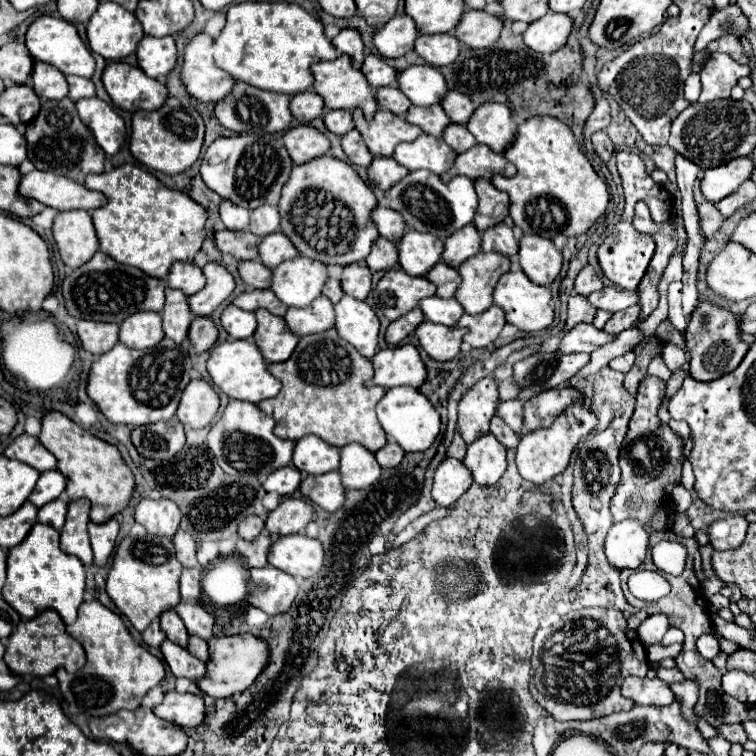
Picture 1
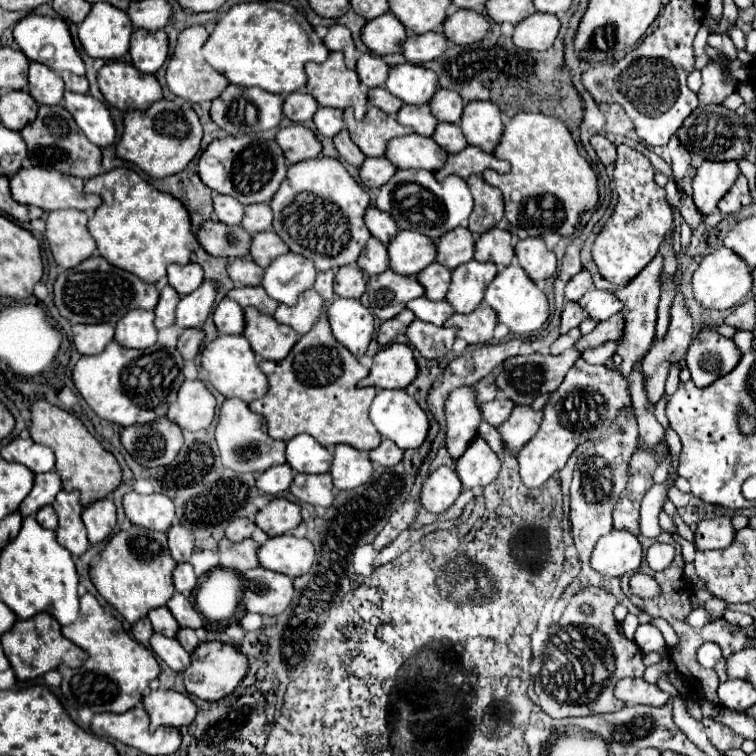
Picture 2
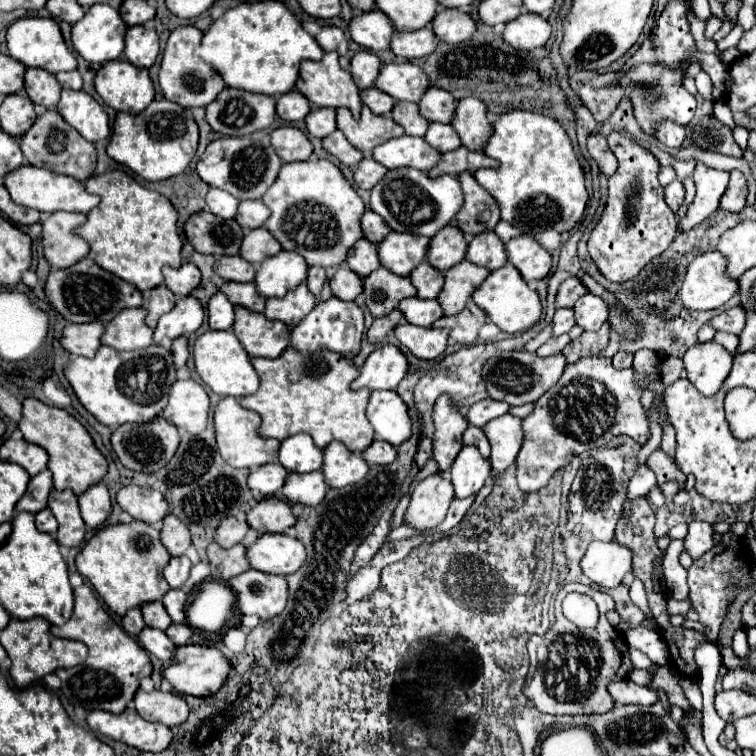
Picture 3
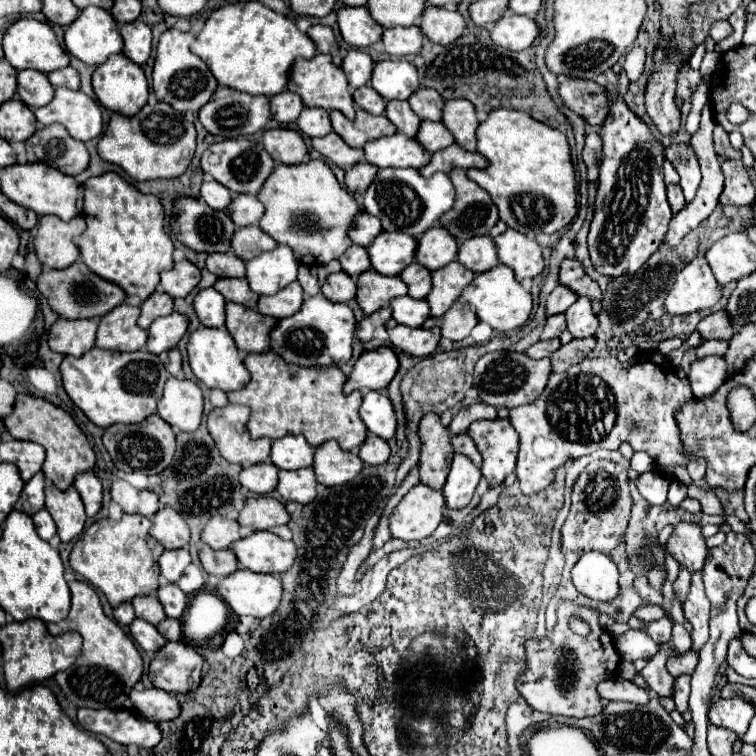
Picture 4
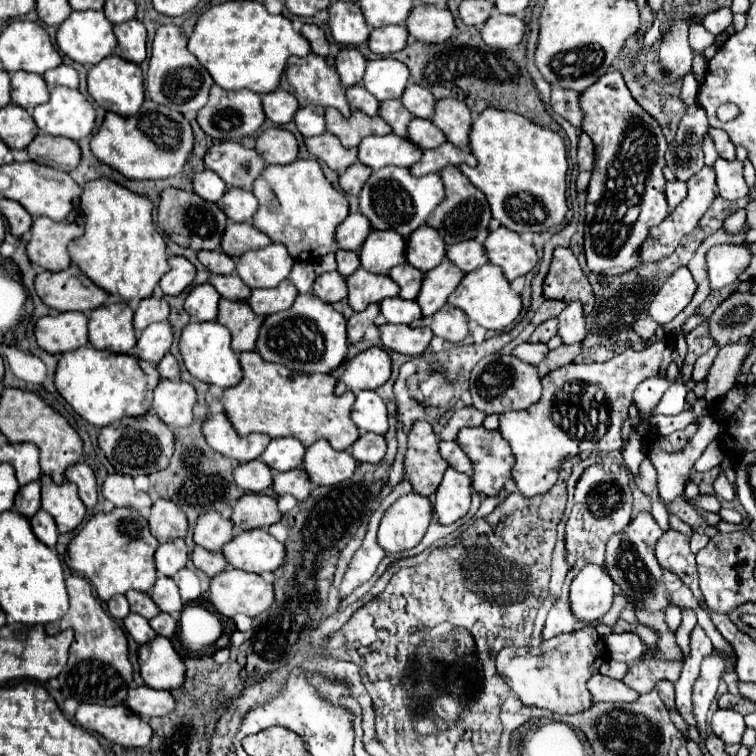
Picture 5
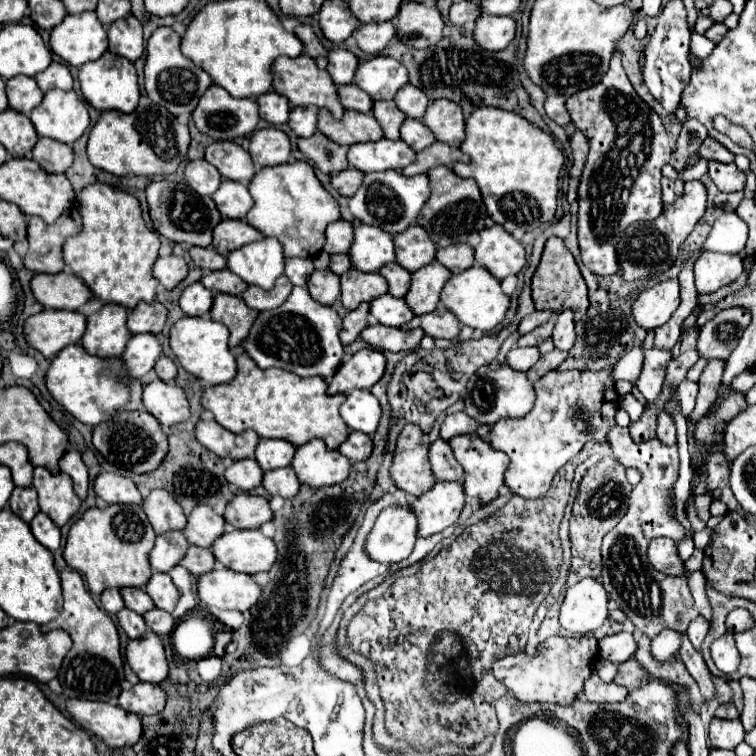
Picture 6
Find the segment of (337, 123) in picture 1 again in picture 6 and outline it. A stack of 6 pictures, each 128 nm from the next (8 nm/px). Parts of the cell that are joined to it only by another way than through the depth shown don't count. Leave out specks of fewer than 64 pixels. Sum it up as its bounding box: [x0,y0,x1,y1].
[288,108,318,136]

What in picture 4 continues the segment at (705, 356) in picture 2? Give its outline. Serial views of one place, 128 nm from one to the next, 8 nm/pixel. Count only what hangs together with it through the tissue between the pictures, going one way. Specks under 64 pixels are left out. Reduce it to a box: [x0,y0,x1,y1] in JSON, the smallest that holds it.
[688,356,726,398]

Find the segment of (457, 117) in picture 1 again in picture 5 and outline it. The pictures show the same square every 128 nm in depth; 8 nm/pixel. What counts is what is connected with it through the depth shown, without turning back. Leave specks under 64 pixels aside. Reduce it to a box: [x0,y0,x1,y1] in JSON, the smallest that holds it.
[402,84,434,118]

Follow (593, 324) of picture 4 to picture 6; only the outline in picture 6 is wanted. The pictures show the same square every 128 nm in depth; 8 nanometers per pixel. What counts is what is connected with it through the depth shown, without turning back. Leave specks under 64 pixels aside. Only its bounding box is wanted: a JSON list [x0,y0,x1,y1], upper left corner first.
[554,310,576,350]

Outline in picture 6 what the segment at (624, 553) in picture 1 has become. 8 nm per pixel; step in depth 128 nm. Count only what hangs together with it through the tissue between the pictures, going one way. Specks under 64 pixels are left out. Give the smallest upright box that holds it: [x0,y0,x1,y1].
[560,578,608,634]

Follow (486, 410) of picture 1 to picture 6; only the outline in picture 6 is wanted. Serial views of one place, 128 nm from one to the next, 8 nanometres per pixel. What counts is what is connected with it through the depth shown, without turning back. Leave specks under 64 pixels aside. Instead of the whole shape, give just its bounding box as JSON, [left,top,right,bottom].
[390,424,436,496]

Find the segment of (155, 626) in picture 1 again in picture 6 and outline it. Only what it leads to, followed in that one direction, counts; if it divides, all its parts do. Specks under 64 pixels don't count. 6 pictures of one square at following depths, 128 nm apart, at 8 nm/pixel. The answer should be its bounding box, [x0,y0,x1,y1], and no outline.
[100,588,124,614]

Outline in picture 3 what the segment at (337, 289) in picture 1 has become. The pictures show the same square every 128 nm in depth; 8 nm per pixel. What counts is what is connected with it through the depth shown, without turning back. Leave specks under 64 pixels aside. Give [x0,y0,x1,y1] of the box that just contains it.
[306,268,326,296]

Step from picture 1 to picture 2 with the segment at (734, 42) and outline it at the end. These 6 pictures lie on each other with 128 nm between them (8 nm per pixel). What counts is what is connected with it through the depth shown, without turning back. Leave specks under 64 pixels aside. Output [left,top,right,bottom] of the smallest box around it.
[708,34,736,60]

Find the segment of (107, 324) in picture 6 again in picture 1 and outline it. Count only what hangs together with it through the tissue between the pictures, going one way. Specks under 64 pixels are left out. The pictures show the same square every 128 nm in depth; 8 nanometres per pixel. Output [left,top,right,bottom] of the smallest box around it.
[120,312,164,350]

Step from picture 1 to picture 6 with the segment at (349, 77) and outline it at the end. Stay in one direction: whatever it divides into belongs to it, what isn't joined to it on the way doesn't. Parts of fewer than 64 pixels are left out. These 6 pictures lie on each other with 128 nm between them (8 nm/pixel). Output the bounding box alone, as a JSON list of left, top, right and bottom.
[274,54,344,120]

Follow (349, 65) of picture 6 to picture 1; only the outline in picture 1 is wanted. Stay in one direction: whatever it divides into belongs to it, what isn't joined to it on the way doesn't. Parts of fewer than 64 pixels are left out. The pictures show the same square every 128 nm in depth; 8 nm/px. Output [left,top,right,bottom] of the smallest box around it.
[362,54,398,88]

